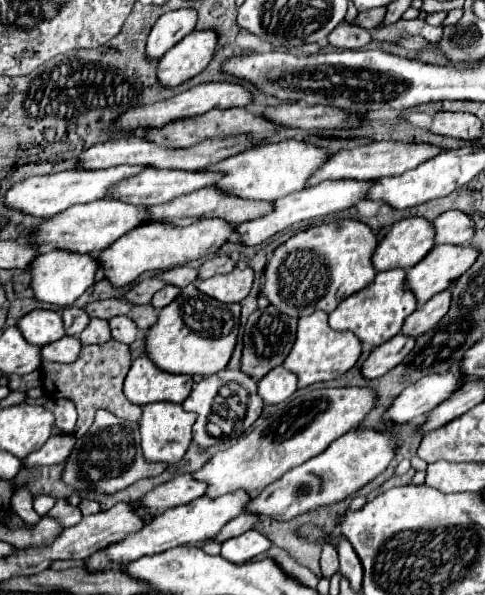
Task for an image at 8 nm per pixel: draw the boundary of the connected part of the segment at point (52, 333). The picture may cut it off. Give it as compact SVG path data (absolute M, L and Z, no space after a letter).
M34 309L30 313L26 313L16 327L22 331L22 337L32 343L32 345L46 345L52 341L58 341L60 337L64 337L64 327L62 327L62 319L56 311L52 309Z

